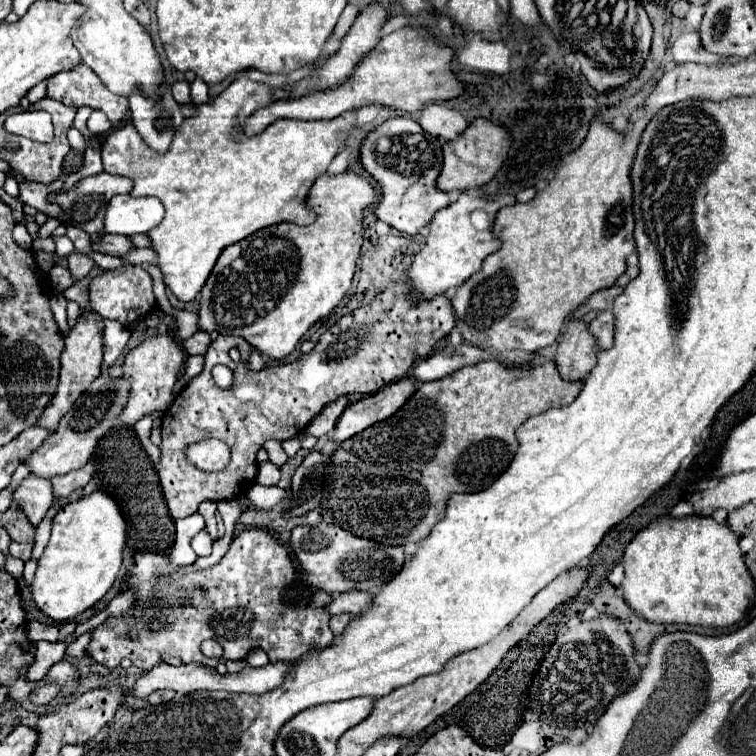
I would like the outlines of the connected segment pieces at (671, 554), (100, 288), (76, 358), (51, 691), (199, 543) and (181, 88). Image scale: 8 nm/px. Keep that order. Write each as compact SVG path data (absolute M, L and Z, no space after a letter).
M663 517L637 533L627 545L625 553L625 579L621 589L631 609L653 623L685 623L701 627L731 627L745 617L749 603L755 597L755 583L745 565L739 549L739 539L713 517Z
M121 265L113 271L103 271L101 275L95 275L89 283L89 303L93 305L91 309L101 315L103 319L113 319L119 321L121 325L131 325L137 321L137 317L147 315L153 305L153 279L151 275L141 269L139 265Z
M91 309L83 317L77 319L77 325L71 329L71 333L65 337L65 349L61 353L61 373L59 373L59 385L53 395L53 401L45 407L45 413L41 413L37 427L55 431L61 417L73 407L77 397L85 393L85 389L101 375L101 361L103 361L103 347L101 347L101 317L97 317Z
M43 685L33 693L33 703L49 703L57 695L57 685Z
M207 529L199 531L199 533L191 539L191 547L193 547L193 551L195 551L199 557L211 555L211 545L213 545L213 539L211 539L211 535L207 533Z
M178 81L175 82L171 86L171 91L174 99L179 103L182 104L192 104L192 100L190 97L190 87L187 81Z

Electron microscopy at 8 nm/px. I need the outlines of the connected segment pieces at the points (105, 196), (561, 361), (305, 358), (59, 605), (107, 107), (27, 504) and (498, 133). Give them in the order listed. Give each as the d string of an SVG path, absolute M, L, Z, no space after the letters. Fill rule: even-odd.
M97 173L97 175L91 175L91 177L83 177L81 181L77 181L71 189L67 191L61 191L53 203L57 203L61 209L63 209L63 215L59 215L59 223L65 223L65 225L73 225L73 227L79 227L83 229L85 233L89 235L97 235L97 233L103 233L103 217L105 217L105 209L107 209L107 203L111 201L111 197L115 195L121 195L121 193L129 193L133 187L133 181L129 181L127 177L121 177L121 175L111 175L111 173Z
M569 321L561 335L561 341L553 353L557 371L565 381L585 381L595 367L597 343L583 321Z
M401 283L387 287L383 293L379 293L369 305L363 305L355 309L349 315L343 315L335 325L331 325L321 339L317 341L315 349L307 355L301 355L297 361L287 365L273 365L263 371L249 371L245 367L245 361L249 357L249 343L241 341L241 337L227 337L219 335L217 341L211 343L207 355L205 355L205 367L203 371L189 381L189 385L175 397L173 405L163 415L163 435L161 435L161 461L157 463L157 473L161 477L161 487L167 499L167 507L173 519L189 517L197 511L201 501L221 501L221 499L237 499L239 495L245 495L245 491L253 485L257 475L257 461L255 455L263 447L267 439L285 441L295 437L299 431L303 431L321 411L325 405L337 401L339 397L349 395L373 395L379 389L387 387L389 383L399 381L409 373L409 369L417 363L417 359L429 355L435 345L449 335L449 331L455 325L453 307L447 297L435 297L433 301L409 301L405 293L401 291ZM235 347L241 353L239 361L231 361L229 349ZM213 365L225 365L233 371L233 385L231 389L221 389L215 385L211 377ZM203 439L221 439L231 449L231 459L225 465L225 469L217 473L207 473L197 469L187 457L185 449L187 445Z
M91 493L65 505L53 519L51 539L37 561L37 573L31 583L31 595L47 617L65 623L91 609L115 583L125 547L127 523L107 493Z
M85 63L77 65L77 69L61 71L47 79L47 97L61 101L69 107L91 107L107 113L113 125L121 122L129 111L127 97L113 95L103 85L103 81L95 75L91 67Z
M29 475L23 479L15 491L13 491L13 503L29 517L31 525L39 525L39 521L45 517L47 509L53 503L53 491L51 481L41 479L35 475Z
M475 119L455 141L443 145L443 167L437 177L437 189L445 193L469 191L489 183L501 169L507 151L509 151L509 133L487 119Z

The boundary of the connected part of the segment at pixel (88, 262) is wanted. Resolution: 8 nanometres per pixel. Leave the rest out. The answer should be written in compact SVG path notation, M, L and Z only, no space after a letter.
M79 251L69 253L67 265L69 265L69 269L71 269L71 275L73 275L77 281L83 279L83 277L87 277L89 271L95 267L93 259L91 259L89 255L85 255L85 253L79 253Z

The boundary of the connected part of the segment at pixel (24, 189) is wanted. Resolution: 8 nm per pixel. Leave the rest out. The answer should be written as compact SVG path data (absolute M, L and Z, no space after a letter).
M9 169L5 175L13 175L13 177L17 179L21 203L31 205L31 207L35 207L37 211L43 211L43 213L47 213L47 209L49 209L47 195L49 195L49 193L59 193L61 187L63 187L63 181L61 181L61 179L53 181L53 183L49 183L49 185L43 185L43 183L27 181L21 173L15 173L15 171L11 171L11 169Z

